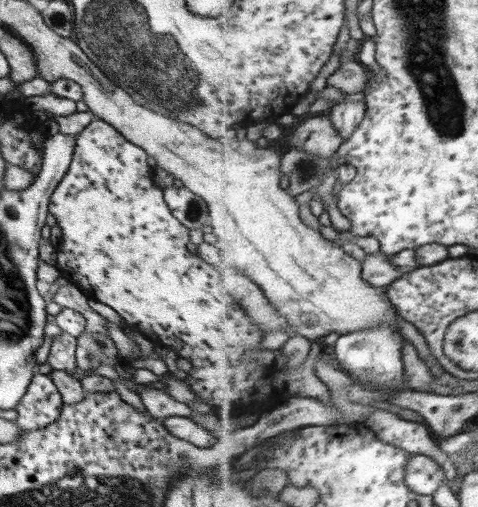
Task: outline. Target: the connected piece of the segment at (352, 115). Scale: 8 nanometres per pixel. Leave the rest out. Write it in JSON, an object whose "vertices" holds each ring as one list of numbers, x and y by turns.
{"vertices":[[348,101,336,102,327,112,334,123,335,129,343,136,344,141,353,135,353,132,359,127,359,124,366,116,366,101]]}

